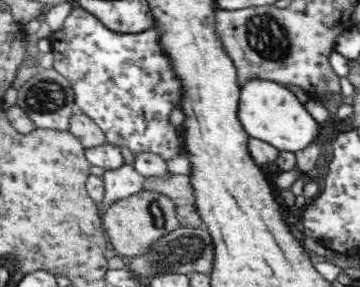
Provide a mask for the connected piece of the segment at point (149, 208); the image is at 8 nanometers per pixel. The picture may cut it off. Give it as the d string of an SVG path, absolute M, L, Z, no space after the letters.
M143 189L141 192L116 201L103 209L104 227L112 248L124 260L141 257L150 247L167 233L179 227L174 203L167 195Z

